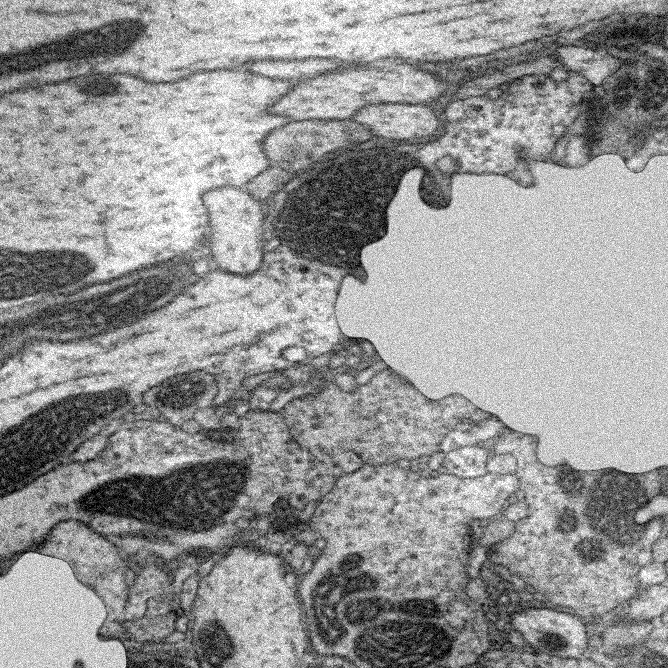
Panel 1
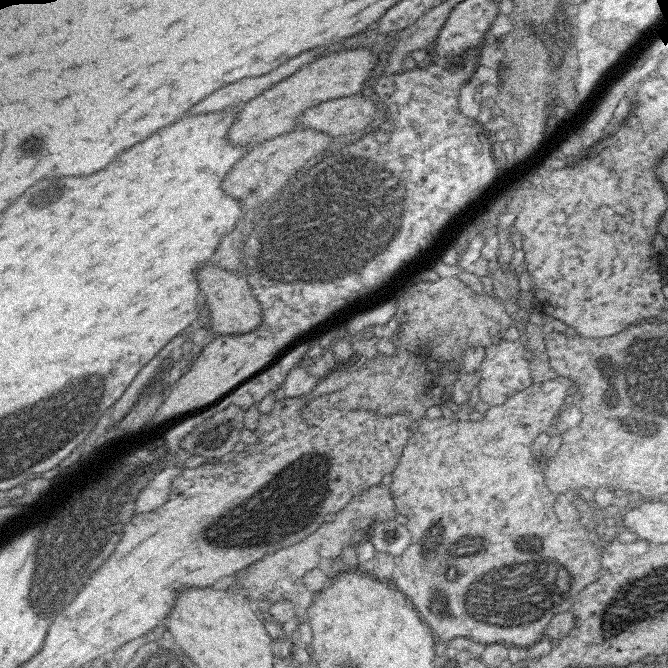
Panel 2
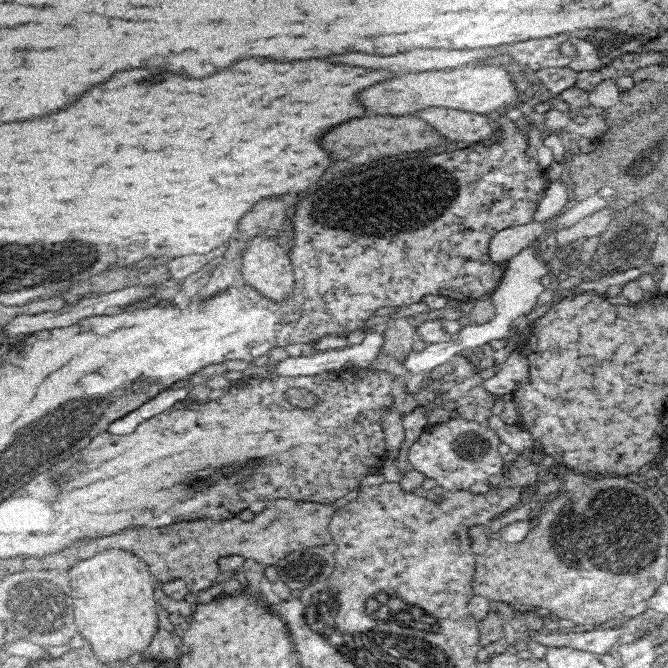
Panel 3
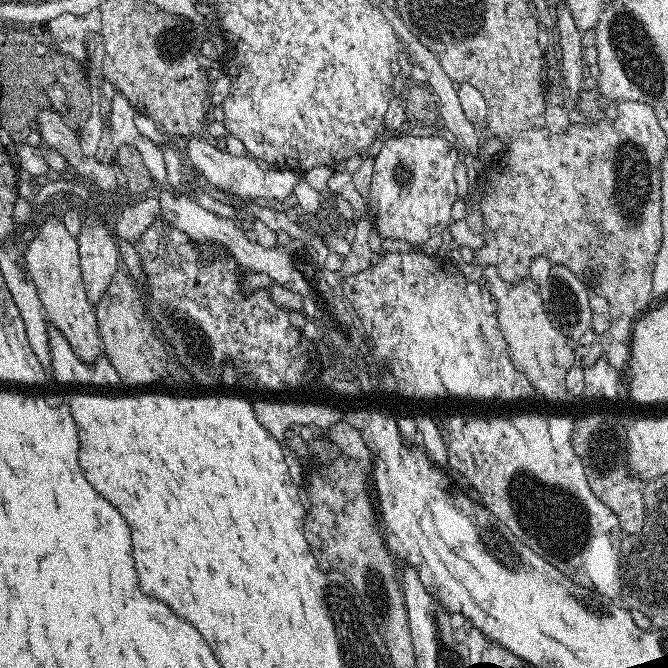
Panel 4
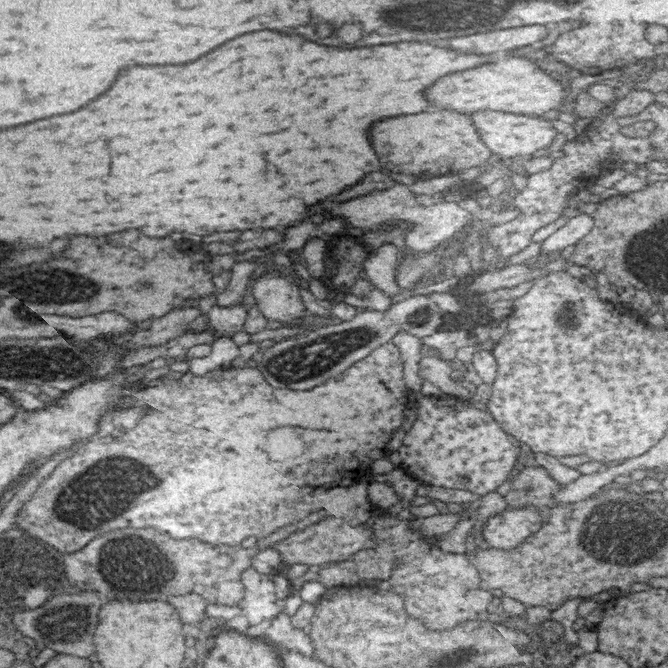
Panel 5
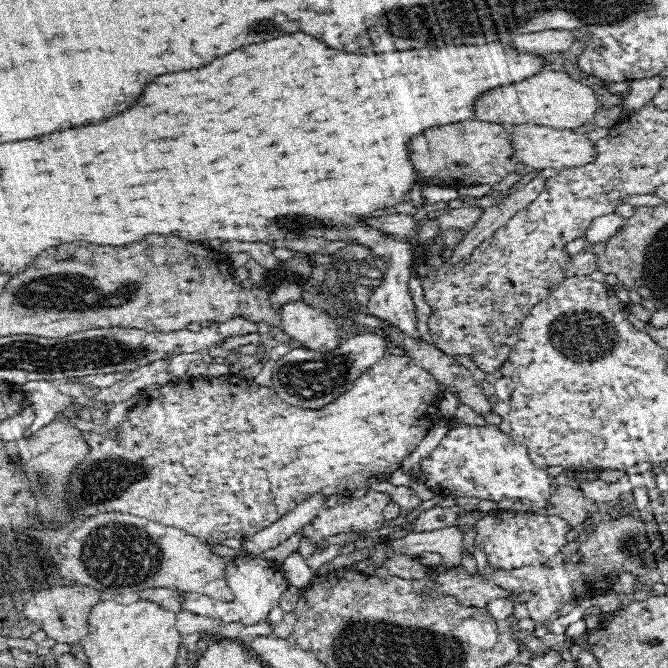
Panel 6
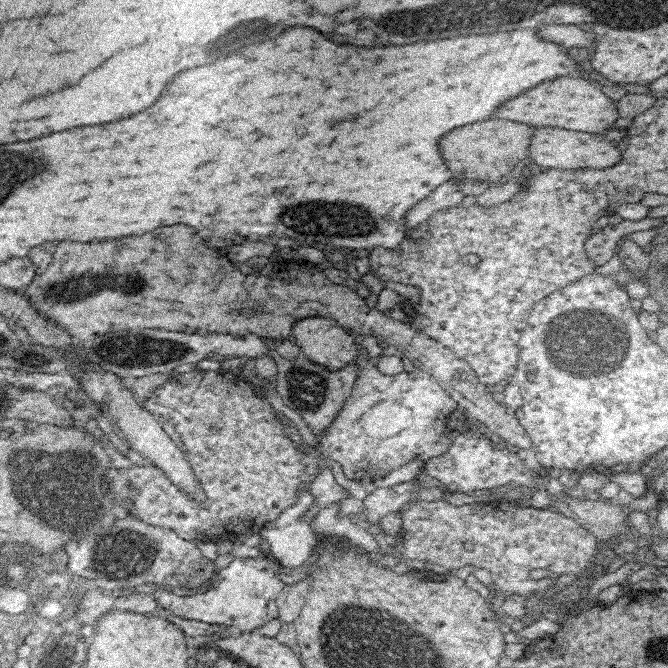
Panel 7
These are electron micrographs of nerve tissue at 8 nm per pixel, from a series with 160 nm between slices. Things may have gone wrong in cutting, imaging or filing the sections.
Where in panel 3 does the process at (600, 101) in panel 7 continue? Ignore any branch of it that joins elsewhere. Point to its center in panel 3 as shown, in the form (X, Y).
(474, 89)

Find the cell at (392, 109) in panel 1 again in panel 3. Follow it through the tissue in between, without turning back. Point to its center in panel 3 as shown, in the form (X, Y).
(453, 125)

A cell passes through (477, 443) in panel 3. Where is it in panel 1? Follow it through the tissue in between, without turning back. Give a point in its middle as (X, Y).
(470, 462)

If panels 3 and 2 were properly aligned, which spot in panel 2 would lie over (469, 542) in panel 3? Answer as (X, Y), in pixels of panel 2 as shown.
(538, 451)

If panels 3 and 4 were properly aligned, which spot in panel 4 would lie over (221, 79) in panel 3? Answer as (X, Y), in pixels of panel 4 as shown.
(122, 500)

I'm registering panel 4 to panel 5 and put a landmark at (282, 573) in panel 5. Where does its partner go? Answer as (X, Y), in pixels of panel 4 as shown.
(572, 352)

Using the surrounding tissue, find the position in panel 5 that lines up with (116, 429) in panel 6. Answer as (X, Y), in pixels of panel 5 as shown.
(129, 439)

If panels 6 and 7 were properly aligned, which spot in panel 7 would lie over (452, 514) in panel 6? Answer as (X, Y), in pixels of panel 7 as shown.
(452, 514)

